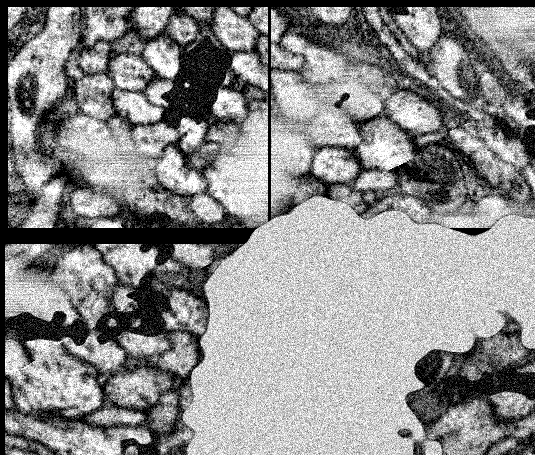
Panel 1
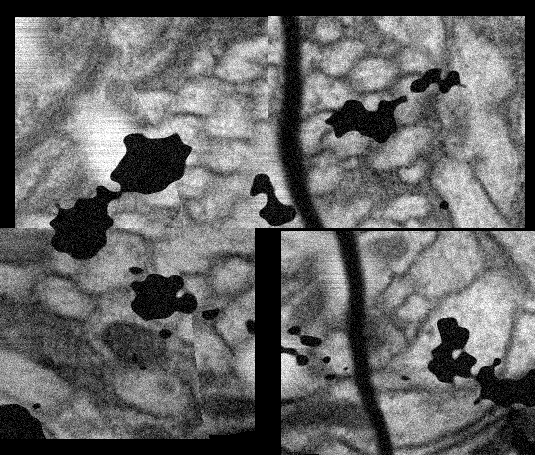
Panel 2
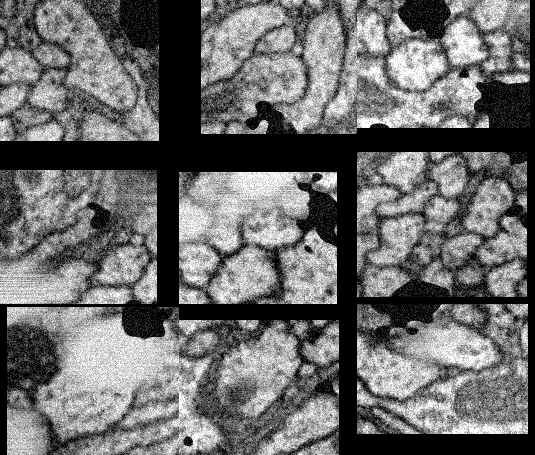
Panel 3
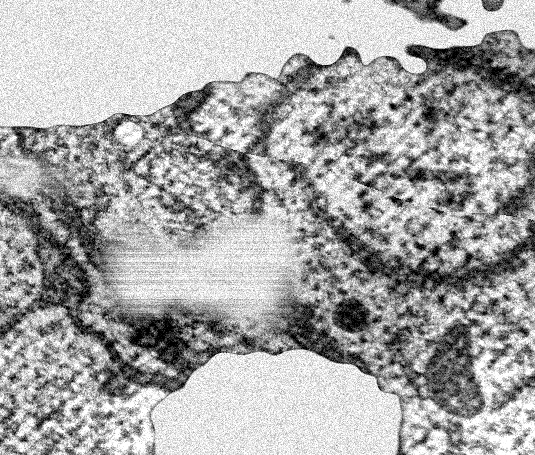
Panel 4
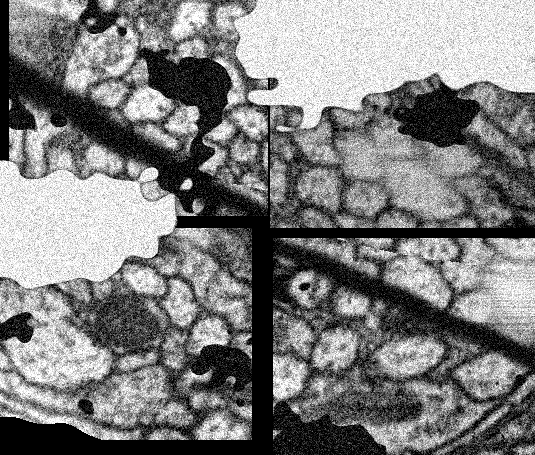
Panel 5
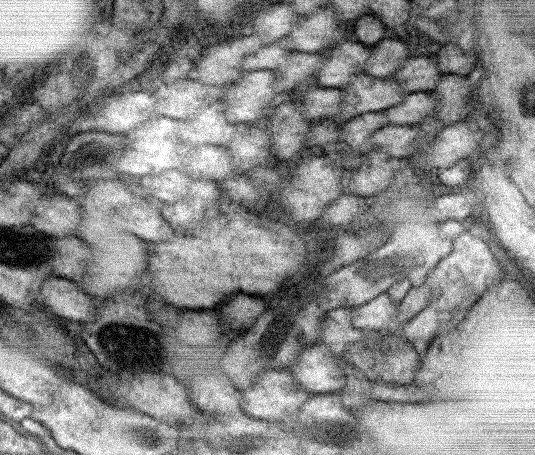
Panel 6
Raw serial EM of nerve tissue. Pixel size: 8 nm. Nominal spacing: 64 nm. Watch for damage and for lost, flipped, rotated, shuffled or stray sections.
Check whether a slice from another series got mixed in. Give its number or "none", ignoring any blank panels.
4

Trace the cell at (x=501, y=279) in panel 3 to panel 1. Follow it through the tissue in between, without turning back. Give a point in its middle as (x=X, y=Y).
(x=192, y=131)

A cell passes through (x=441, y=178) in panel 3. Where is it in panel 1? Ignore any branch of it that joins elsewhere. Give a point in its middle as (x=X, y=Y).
(x=234, y=32)

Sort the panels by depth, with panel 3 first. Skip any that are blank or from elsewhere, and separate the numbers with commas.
3, 5, 2, 6, 1

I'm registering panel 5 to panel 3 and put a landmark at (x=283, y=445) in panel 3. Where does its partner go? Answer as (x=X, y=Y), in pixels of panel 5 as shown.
(x=204, y=244)

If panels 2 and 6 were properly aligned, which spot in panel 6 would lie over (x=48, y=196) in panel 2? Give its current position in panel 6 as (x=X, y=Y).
(x=19, y=163)

